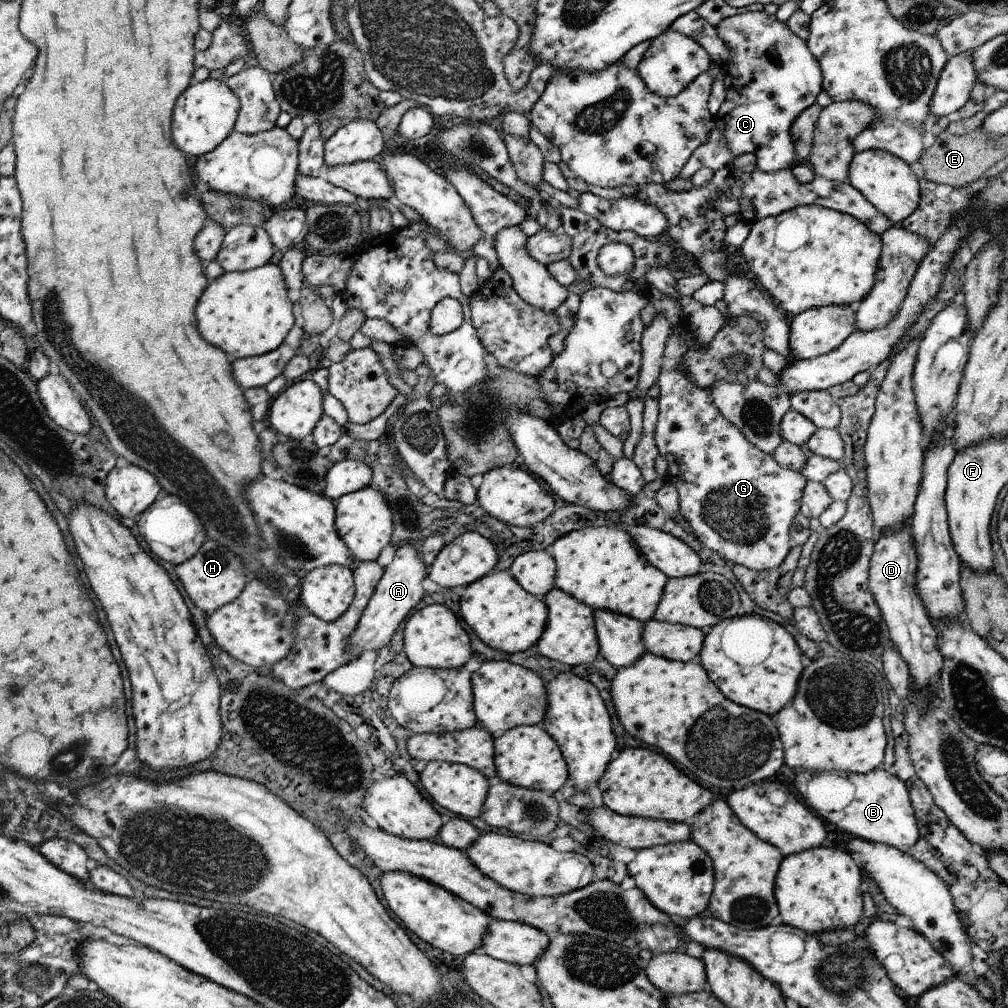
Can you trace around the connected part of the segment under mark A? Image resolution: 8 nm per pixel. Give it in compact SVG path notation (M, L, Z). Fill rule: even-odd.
M402 543L396 546L393 561L384 569L382 578L378 581L376 592L365 608L364 616L351 637L349 649L356 658L365 650L377 651L382 648L394 634L399 624L404 624L407 616L414 611L416 604L425 595L422 580L428 574L428 568L421 559L419 547L412 543Z

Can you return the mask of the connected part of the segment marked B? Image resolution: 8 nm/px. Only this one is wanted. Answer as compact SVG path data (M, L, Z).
M882 766L867 773L850 773L854 784L854 798L842 810L821 814L827 825L838 833L888 846L912 846L918 840L918 825L906 783L898 776L888 773Z

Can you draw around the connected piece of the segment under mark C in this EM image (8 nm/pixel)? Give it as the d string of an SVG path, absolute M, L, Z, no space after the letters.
M748 11L727 16L715 26L718 36L730 50L730 60L723 65L723 81L726 100L714 115L715 128L726 139L732 160L746 152L757 158L758 169L764 172L779 172L788 169L800 183L810 183L816 174L807 163L800 163L797 157L790 127L796 117L816 103L816 97L823 90L823 72L818 59L810 52L807 41L796 36L786 23L778 21L776 15L764 11Z

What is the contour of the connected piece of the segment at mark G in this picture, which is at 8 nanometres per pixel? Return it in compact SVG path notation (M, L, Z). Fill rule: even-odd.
M673 330L667 337L659 382L659 415L655 428L655 443L659 454L669 464L664 478L678 491L679 514L689 524L692 534L732 565L742 565L753 571L767 571L780 566L792 547L789 536L792 519L799 514L799 504L807 478L800 472L779 465L772 455L758 450L732 424L716 405L710 392L701 389L685 372L683 354L686 345Z

